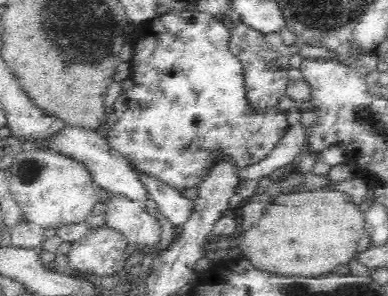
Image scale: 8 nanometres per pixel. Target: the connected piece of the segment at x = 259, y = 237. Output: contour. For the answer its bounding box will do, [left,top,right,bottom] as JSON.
[242,190,365,276]

